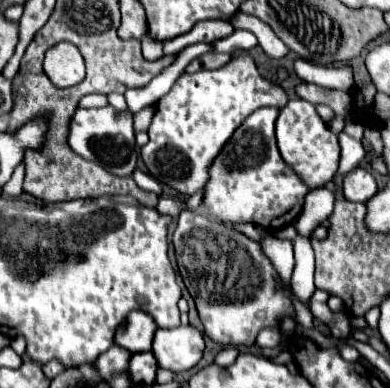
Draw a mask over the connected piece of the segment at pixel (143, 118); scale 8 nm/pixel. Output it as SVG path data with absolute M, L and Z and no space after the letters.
M152 104L151 106L146 106L146 108L142 108L140 112L134 115L133 124L136 132L146 132L148 130L148 126L150 126L150 122L152 122L152 116L154 116L154 108L156 104Z

